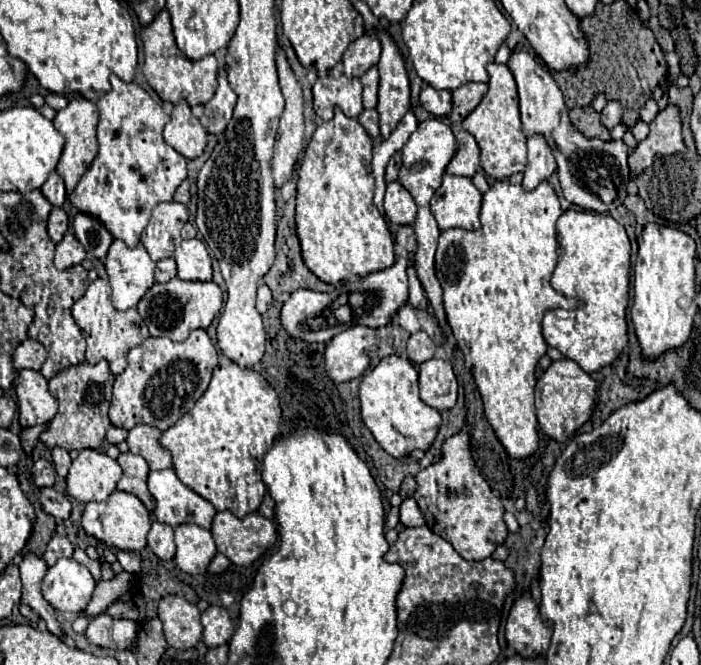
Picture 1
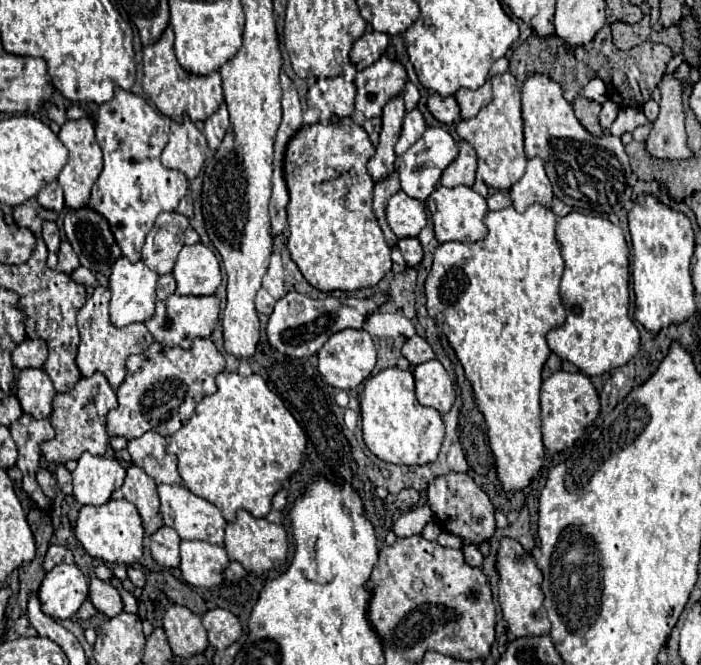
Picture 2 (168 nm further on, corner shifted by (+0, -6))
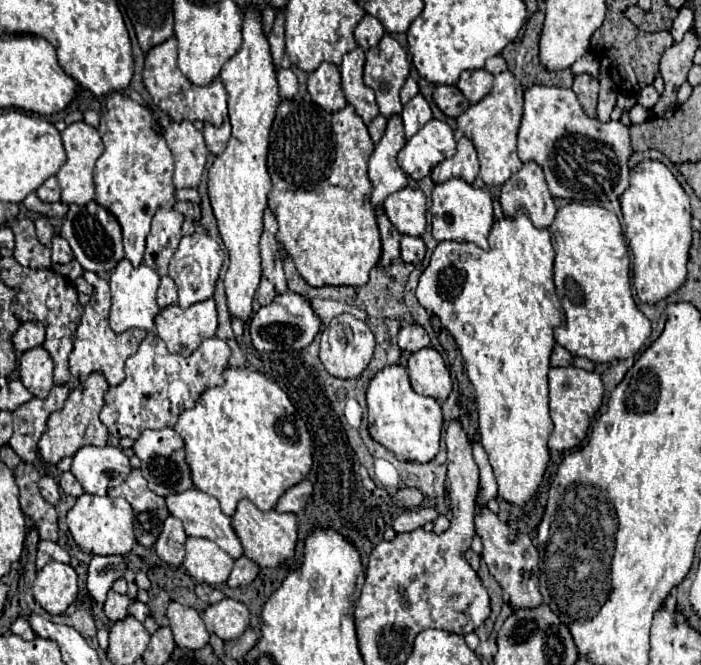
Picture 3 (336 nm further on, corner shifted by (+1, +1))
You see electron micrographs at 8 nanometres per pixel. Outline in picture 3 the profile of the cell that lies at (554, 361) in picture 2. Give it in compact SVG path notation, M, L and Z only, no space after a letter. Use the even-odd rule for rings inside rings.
M560 344L554 346L552 358L550 358L550 364L552 364L552 366L570 366L572 360L574 360L574 356L572 356L566 348L562 348Z

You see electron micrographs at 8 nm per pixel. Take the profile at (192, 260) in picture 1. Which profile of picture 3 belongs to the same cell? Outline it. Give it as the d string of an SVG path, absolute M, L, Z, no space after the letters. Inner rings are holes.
M198 230L180 240L180 246L170 260L170 270L168 270L168 276L178 286L178 306L180 308L188 308L196 302L204 302L204 300L212 298L222 262L224 262L224 254L222 254L218 242L212 240L204 230Z

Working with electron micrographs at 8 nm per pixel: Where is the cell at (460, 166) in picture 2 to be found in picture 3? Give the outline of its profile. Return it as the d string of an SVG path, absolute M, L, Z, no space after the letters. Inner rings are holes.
M460 138L458 152L452 158L436 164L430 174L434 184L442 184L450 178L460 178L460 180L472 184L476 176L478 176L478 158L476 158L474 144L468 138Z

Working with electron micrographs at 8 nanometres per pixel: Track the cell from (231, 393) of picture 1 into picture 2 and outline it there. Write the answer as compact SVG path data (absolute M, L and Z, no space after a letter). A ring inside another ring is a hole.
M219 373L217 375L217 393L203 397L197 405L191 419L169 437L167 451L173 453L179 461L179 475L183 485L197 497L207 499L221 509L225 521L233 521L237 511L249 511L253 517L265 517L271 509L271 497L279 489L285 477L291 477L303 463L307 437L289 409L283 405L281 397L275 395L263 377L249 375L241 377L239 373Z

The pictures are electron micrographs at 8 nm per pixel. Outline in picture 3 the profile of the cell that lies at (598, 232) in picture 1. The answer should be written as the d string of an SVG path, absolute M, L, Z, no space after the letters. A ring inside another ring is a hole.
M570 202L558 208L552 226L548 228L552 236L552 246L556 252L554 258L554 284L556 294L562 302L566 314L566 326L554 330L554 338L574 356L584 356L592 362L610 362L616 358L632 358L642 350L650 336L650 320L638 310L632 288L630 288L630 256L624 242L622 226L614 212L608 212L596 204Z

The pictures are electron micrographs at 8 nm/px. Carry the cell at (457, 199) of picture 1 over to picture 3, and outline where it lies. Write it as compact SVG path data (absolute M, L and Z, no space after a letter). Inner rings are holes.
M452 178L448 182L436 184L432 192L432 236L438 242L472 242L480 248L488 248L488 234L494 224L492 196L486 190L478 190L472 184Z

